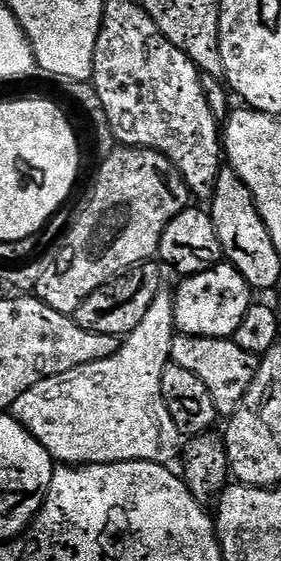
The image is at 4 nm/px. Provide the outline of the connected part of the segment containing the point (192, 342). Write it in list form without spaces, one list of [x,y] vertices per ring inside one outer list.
[[[175,334],[170,346],[170,358],[180,369],[188,369],[188,373],[196,373],[200,381],[212,393],[212,401],[216,405],[219,416],[233,415],[242,398],[248,393],[252,381],[256,377],[259,356],[240,349],[233,338],[209,339],[195,335]]]

